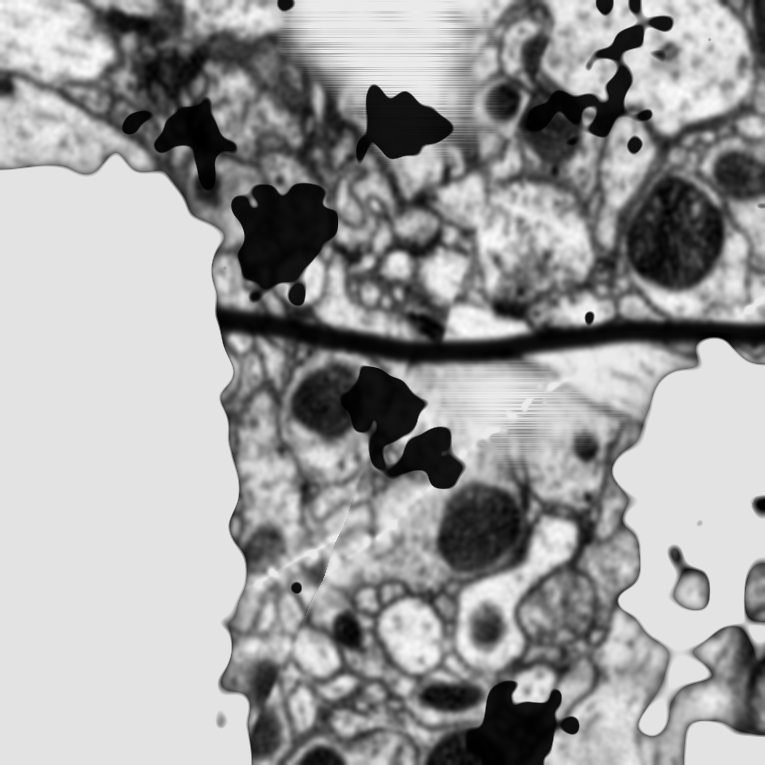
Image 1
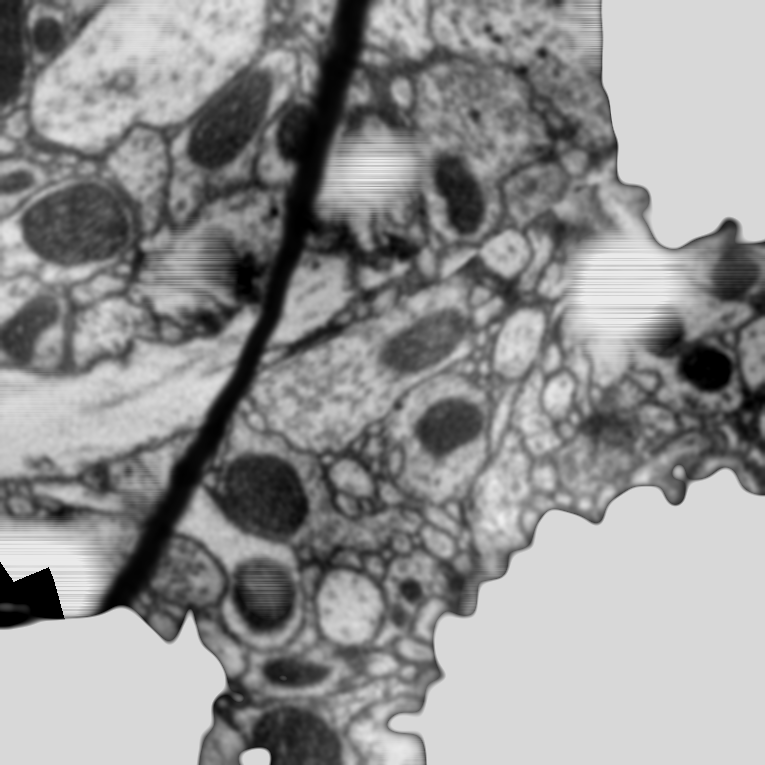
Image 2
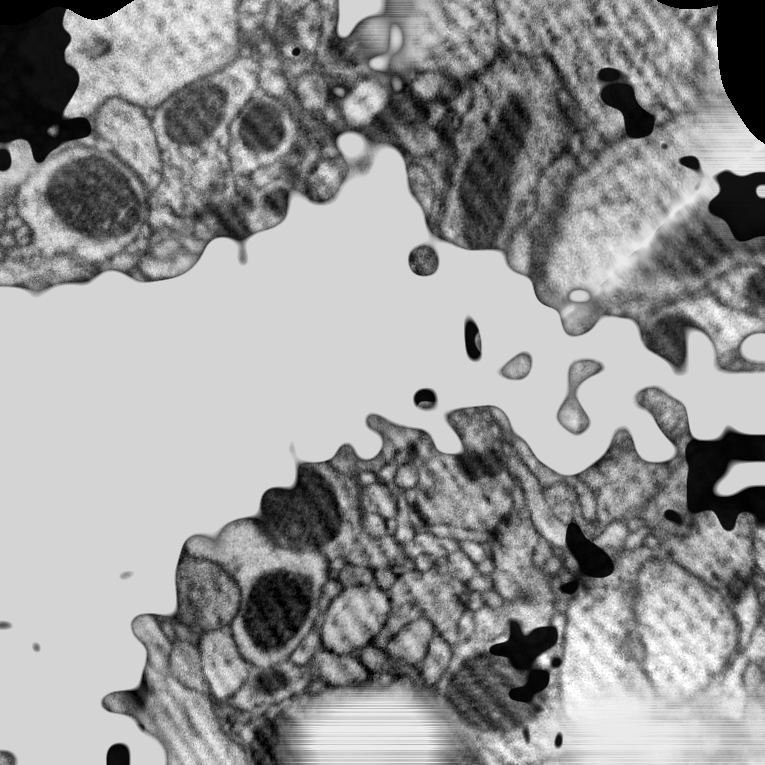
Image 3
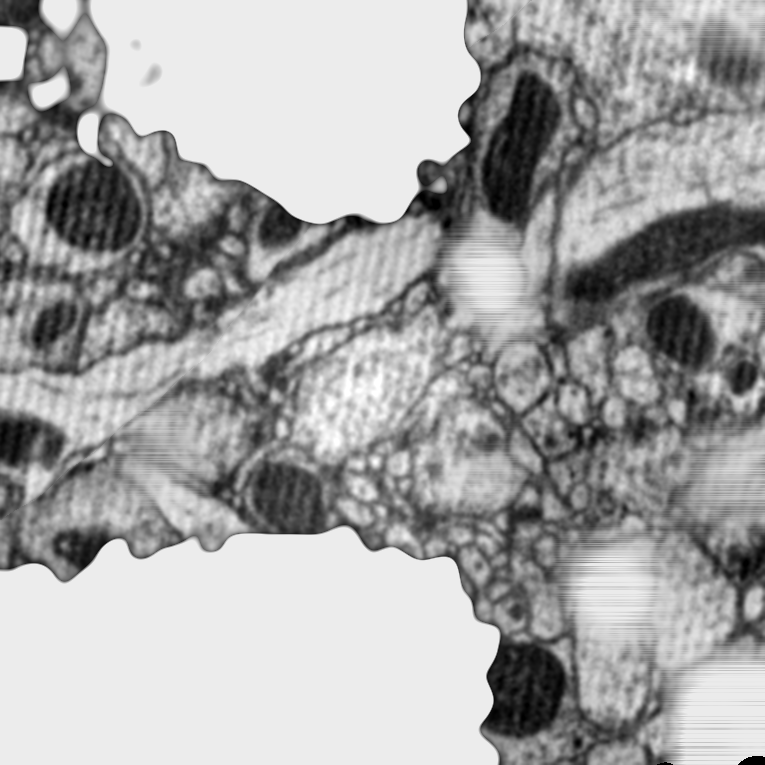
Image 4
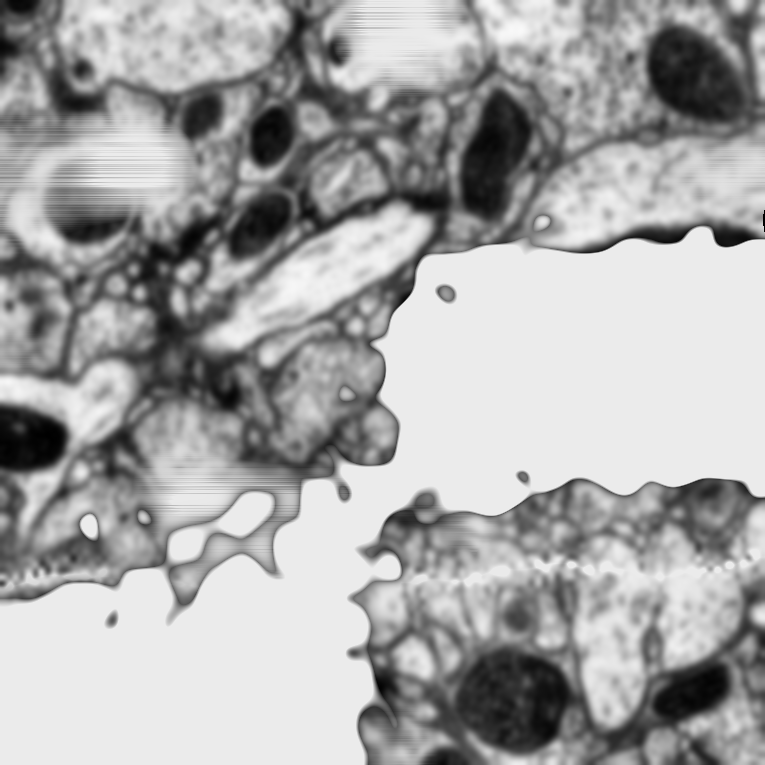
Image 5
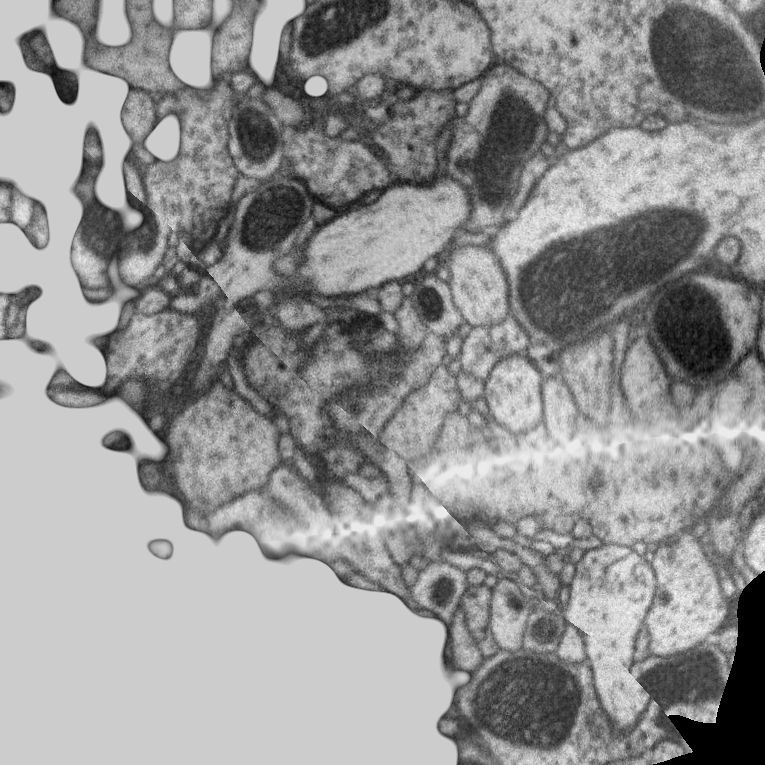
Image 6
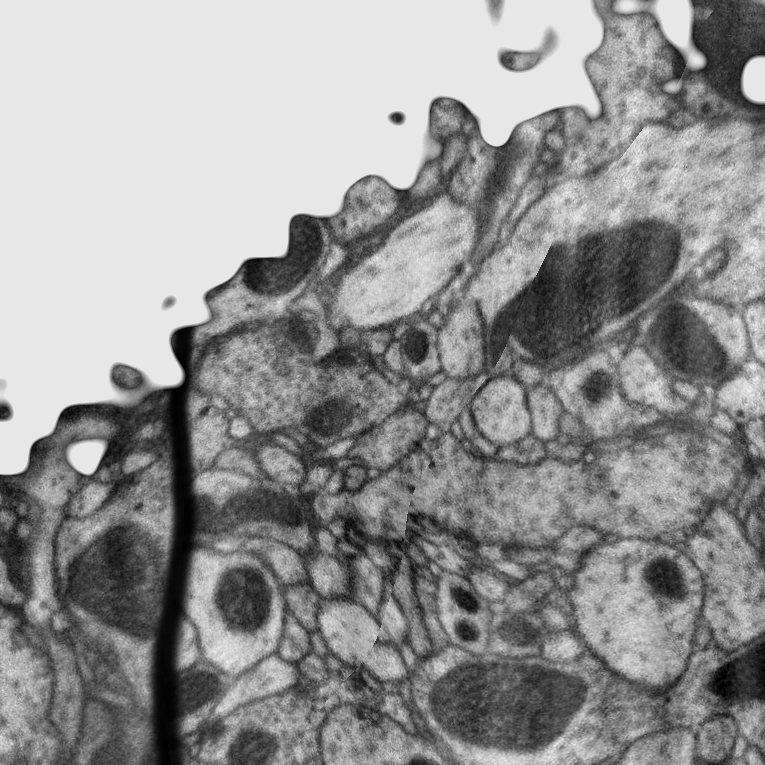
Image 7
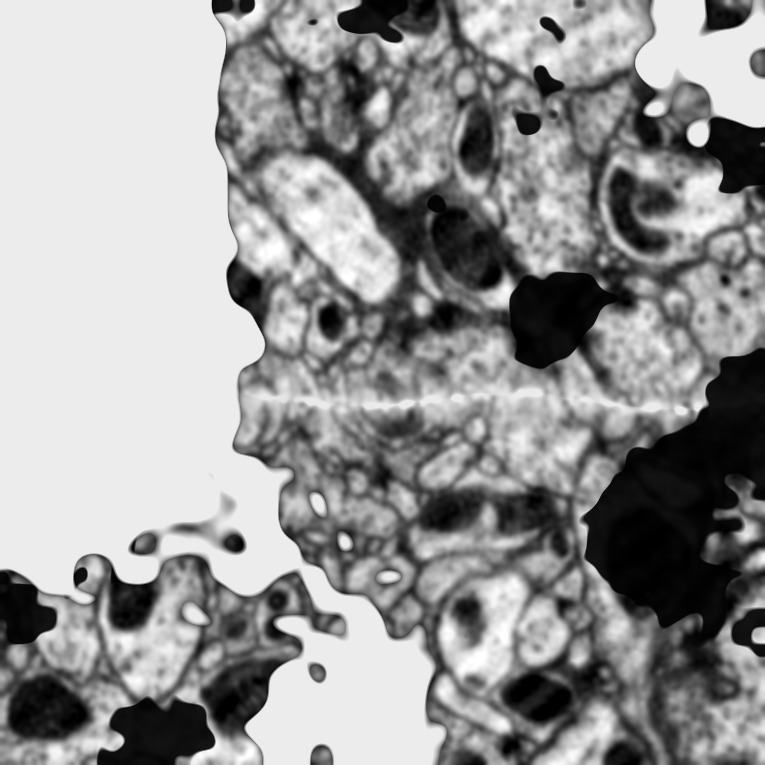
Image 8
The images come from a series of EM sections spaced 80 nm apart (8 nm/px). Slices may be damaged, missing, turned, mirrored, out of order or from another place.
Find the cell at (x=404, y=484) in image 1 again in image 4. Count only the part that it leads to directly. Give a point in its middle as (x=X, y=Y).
(x=366, y=490)

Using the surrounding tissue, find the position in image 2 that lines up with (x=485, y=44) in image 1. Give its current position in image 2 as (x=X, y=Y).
(x=313, y=62)

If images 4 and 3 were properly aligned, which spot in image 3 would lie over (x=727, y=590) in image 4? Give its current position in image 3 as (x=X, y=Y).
(x=724, y=606)

